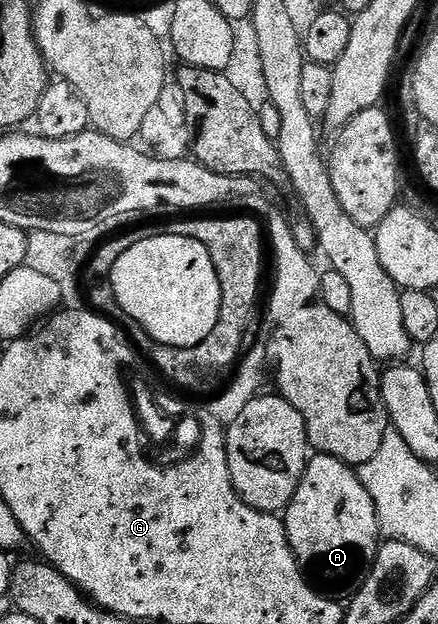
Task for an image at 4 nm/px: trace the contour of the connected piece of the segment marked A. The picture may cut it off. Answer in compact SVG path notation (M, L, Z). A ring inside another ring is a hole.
M312 455L297 486L297 494L293 494L282 521L287 528L291 553L311 587L336 602L351 600L370 574L381 543L377 510L373 506L373 498L369 498L369 490L365 490L362 475L352 465L337 458Z

